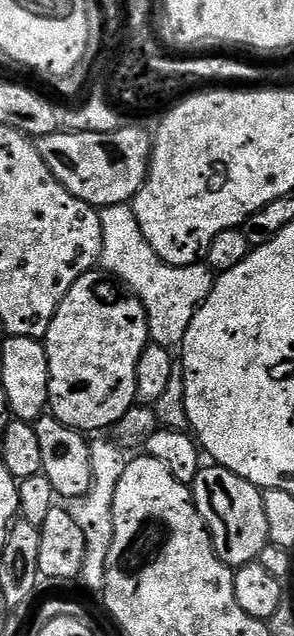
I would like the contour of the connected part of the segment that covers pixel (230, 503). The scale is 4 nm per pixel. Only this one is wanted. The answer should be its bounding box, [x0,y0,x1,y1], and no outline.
[193,466,269,568]

